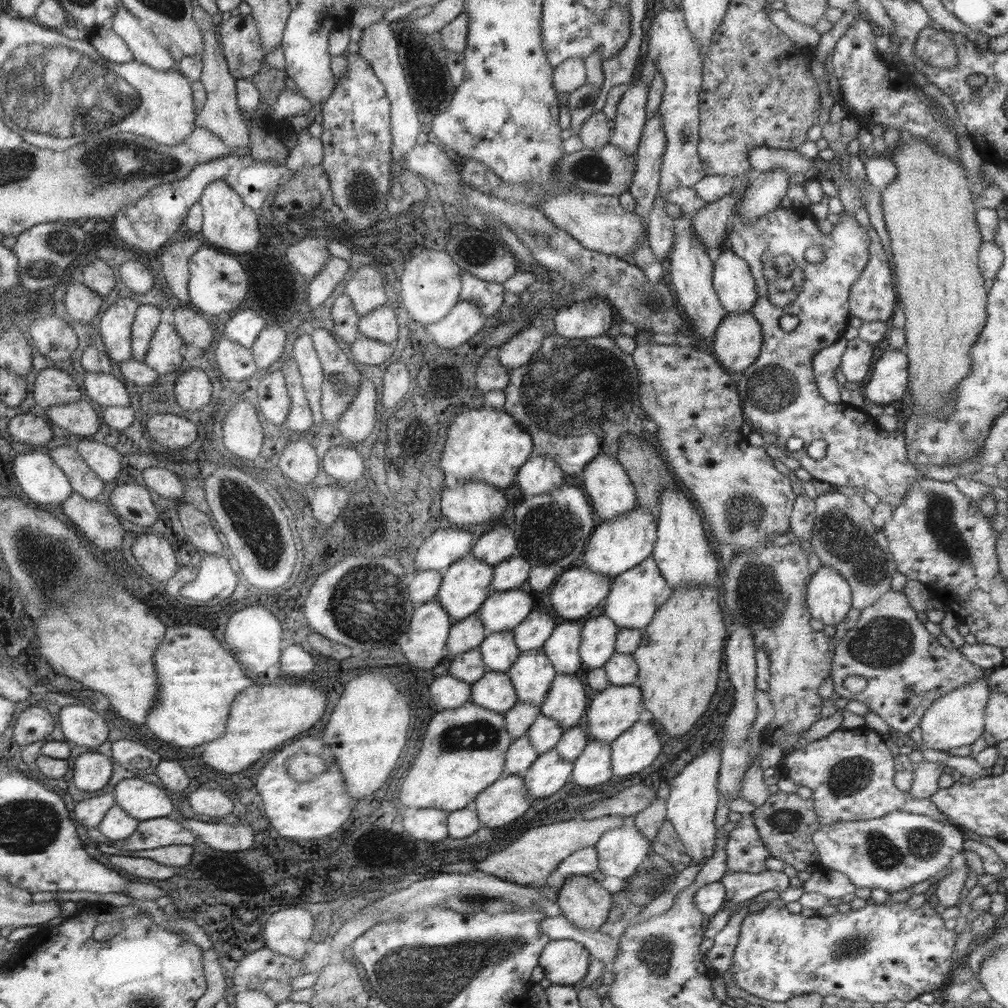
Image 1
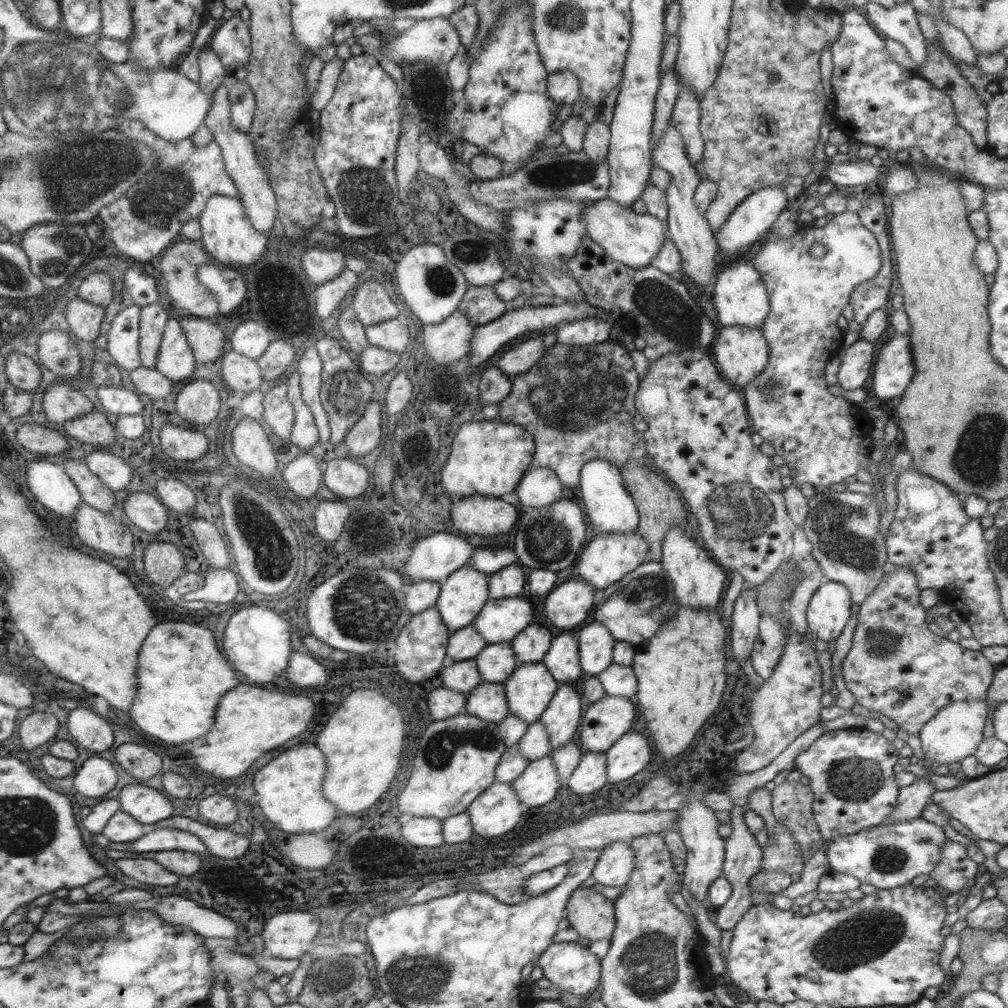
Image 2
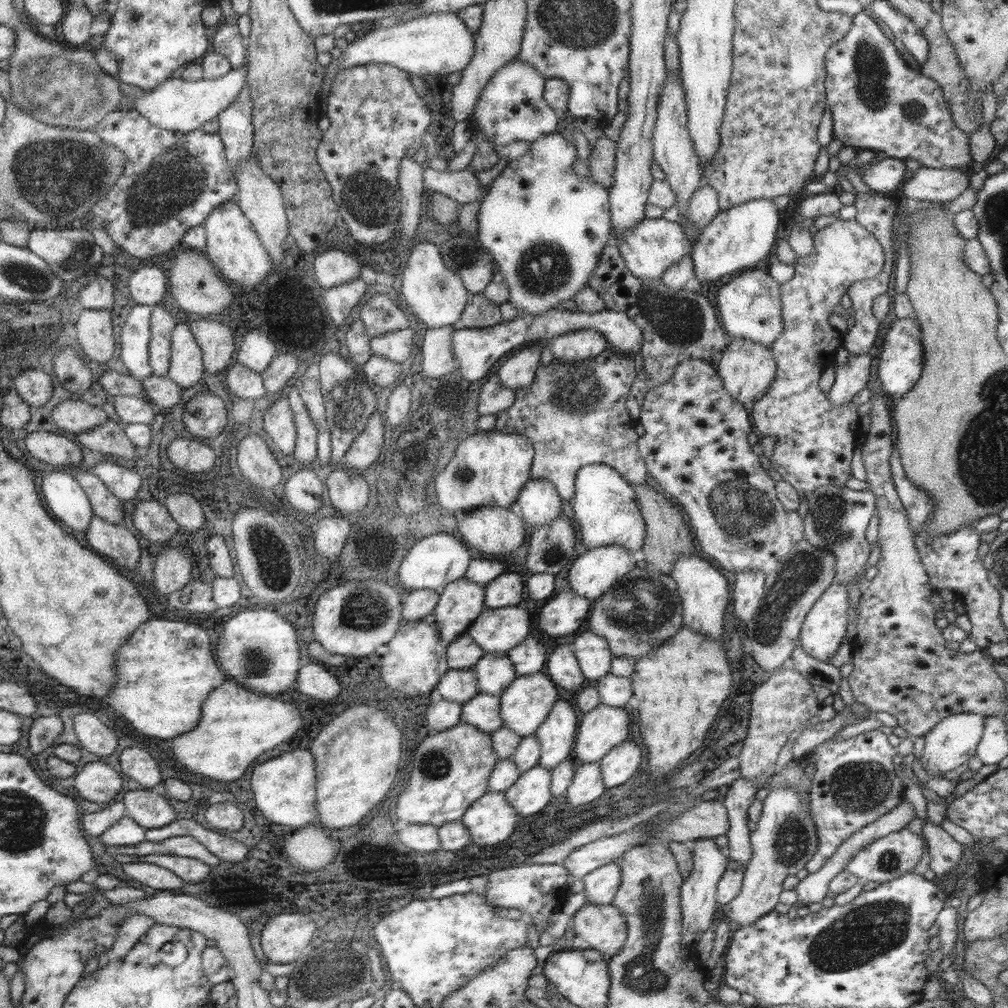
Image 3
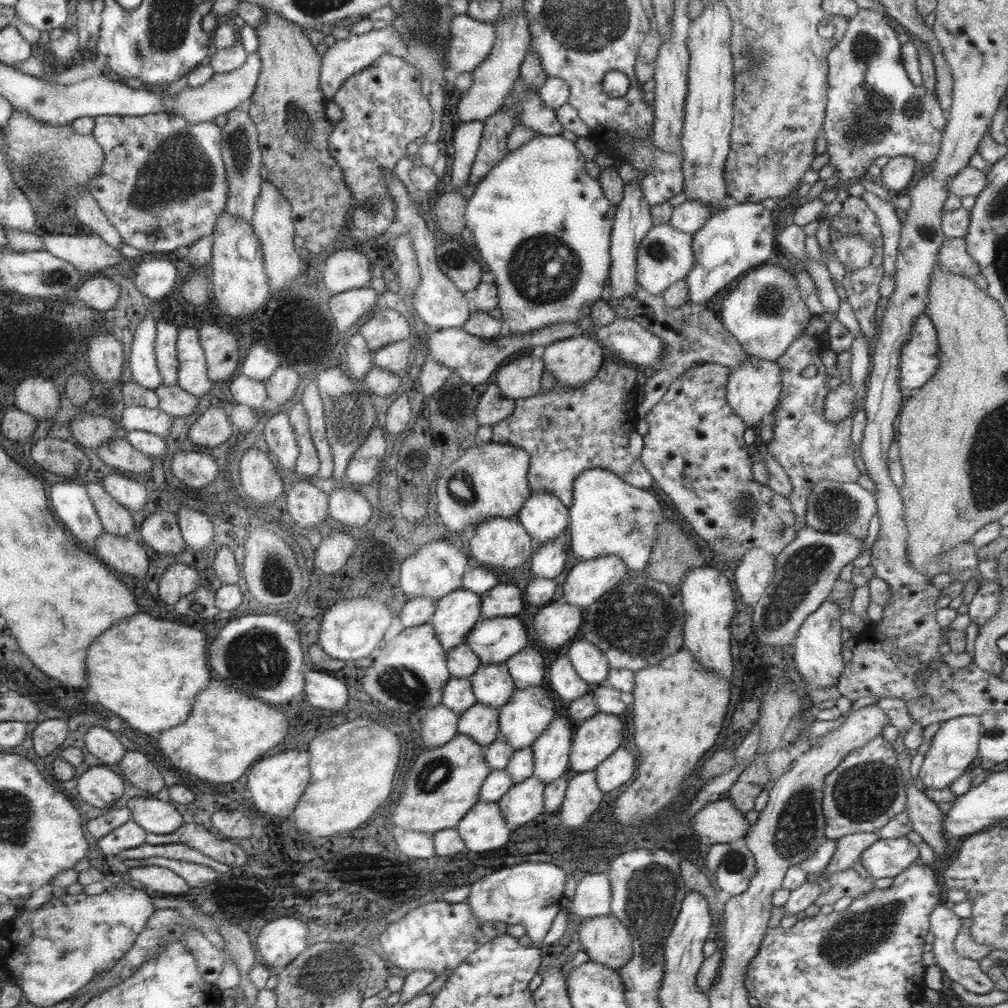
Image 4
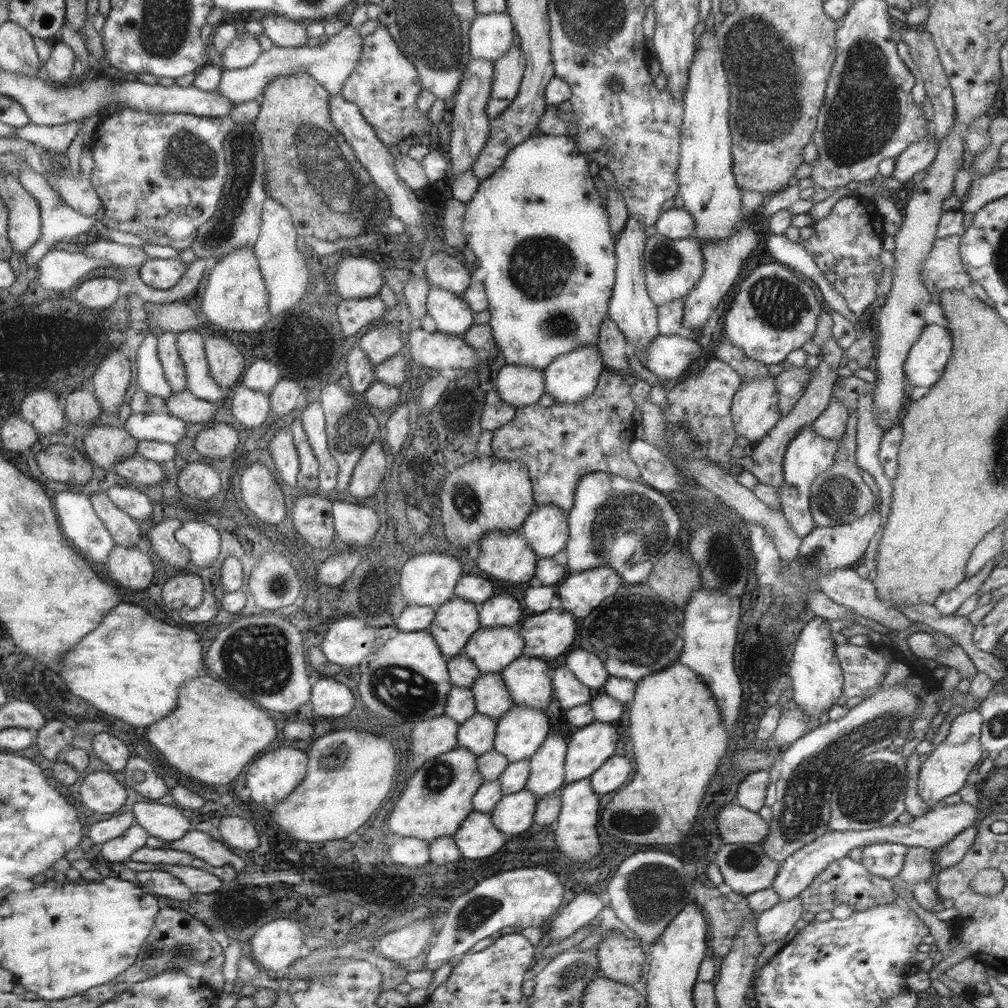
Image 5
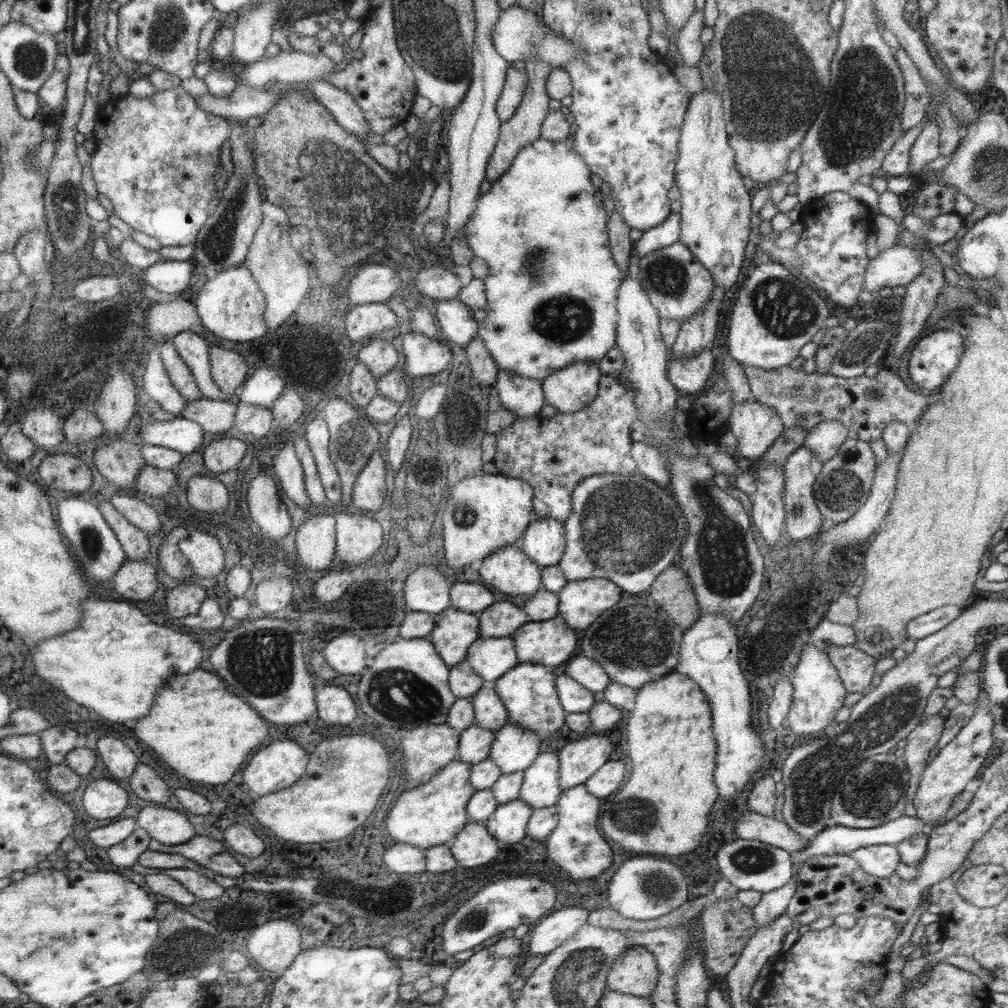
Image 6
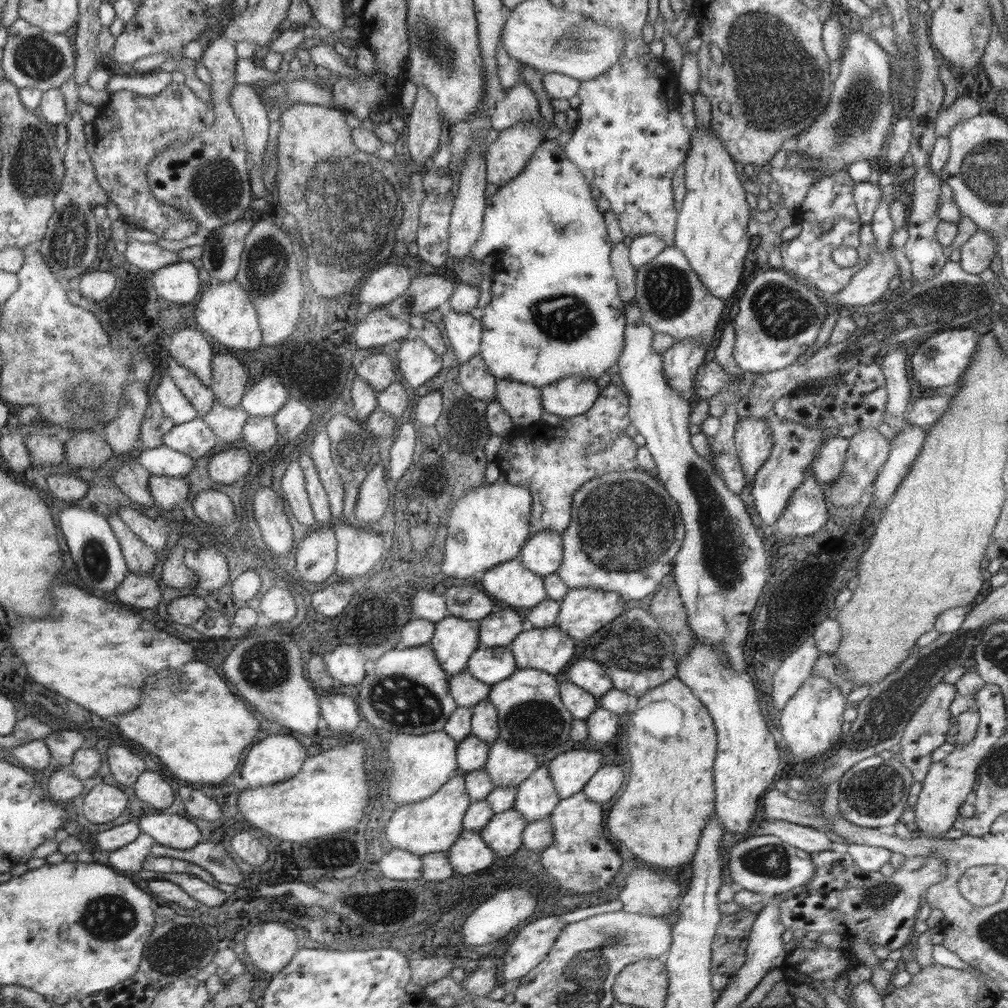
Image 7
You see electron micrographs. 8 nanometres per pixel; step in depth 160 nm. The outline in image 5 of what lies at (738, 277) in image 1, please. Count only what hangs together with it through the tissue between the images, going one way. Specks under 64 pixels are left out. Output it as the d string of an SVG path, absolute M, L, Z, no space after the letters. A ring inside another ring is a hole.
M769 262L757 266L740 282L739 292L724 317L723 330L729 342L741 349L747 358L764 365L779 364L785 362L791 350L811 340L821 310L811 287L783 264Z

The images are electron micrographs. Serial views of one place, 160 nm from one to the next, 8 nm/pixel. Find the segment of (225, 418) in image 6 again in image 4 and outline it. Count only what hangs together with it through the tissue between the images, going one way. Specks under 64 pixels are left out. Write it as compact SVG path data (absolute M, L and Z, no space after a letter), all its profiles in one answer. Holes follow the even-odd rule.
M161 383L154 388L158 398L156 406L160 411L172 417L185 417L190 415L197 404L197 397L181 390L179 386Z

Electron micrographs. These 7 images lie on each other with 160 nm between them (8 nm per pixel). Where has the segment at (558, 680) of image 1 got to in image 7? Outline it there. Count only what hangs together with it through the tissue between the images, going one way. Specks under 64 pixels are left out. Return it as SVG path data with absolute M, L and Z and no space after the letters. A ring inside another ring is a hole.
M547 764L538 766L516 787L513 809L523 815L525 822L549 817L560 799L549 778Z

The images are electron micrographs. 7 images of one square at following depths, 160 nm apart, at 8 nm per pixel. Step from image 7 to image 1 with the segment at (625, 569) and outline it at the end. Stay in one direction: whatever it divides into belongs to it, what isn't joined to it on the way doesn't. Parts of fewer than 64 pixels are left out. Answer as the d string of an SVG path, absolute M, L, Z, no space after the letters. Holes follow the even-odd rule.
M596 454L582 471L585 494L601 521L621 516L637 505L633 483L613 455Z

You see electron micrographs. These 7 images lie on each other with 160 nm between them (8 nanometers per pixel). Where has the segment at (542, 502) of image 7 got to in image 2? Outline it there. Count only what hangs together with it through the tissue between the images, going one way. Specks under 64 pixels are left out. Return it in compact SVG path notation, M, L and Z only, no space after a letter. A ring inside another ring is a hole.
M609 339L581 346L555 342L550 349L545 349L529 370L512 376L509 394L498 402L497 418L521 426L533 437L531 467L550 468L563 486L577 488L581 467L587 461L603 459L617 468L625 466L627 461L647 461L642 432L637 432L631 423L636 411L634 400L639 379L625 346L621 344L610 342Z

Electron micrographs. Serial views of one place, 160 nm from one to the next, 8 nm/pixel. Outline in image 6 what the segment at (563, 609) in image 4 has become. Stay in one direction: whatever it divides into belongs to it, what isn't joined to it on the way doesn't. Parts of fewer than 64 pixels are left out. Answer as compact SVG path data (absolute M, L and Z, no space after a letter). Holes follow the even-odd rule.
M561 616L543 622L525 622L511 636L518 663L557 666L571 658L577 636Z

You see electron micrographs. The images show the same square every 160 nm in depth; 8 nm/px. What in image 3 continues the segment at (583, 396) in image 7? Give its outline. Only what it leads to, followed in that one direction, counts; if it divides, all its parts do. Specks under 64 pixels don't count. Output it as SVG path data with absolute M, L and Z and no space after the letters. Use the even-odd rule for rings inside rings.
M586 328L553 337L547 343L547 347L553 353L555 361L580 361L596 357L608 347L608 342L601 332Z

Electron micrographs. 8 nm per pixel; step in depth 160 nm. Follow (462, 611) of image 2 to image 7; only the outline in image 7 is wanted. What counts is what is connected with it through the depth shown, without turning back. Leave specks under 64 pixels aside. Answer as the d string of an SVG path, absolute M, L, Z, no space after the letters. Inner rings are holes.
M445 616L443 620L434 623L434 634L428 644L435 653L439 668L448 676L455 676L466 670L469 655L478 647L478 622L463 620L455 616Z

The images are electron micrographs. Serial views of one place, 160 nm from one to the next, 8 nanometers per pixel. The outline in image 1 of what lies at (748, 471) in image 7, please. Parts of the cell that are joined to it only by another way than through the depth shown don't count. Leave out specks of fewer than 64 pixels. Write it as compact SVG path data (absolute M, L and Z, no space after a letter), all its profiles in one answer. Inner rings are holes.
M749 311L727 313L715 329L713 354L725 370L736 376L753 364L761 345L760 324Z

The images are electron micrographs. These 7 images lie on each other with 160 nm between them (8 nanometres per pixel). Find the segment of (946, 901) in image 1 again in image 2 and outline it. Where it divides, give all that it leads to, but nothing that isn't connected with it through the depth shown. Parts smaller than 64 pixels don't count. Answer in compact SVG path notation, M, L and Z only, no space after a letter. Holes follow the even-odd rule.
M946 838L940 861L928 875L939 888L947 890L949 895L963 893L965 884L979 875L979 866L967 857L965 850L959 841L953 842Z

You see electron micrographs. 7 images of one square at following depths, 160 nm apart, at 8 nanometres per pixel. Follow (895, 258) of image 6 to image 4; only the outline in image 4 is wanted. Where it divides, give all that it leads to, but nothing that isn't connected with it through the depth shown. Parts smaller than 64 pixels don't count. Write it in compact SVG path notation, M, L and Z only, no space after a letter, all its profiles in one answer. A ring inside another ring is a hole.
M963 237L944 240L939 248L936 264L943 266L945 270L949 270L953 274L960 274L966 277L978 274L979 266L965 252L965 241Z

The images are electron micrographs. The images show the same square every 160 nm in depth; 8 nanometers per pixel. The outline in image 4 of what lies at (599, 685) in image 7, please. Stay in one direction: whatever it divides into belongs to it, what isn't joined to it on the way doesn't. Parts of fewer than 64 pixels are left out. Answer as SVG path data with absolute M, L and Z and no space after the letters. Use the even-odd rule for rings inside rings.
M575 640L569 646L567 658L569 658L569 662L577 676L592 687L603 684L607 679L607 674L610 670L607 658L591 642Z

